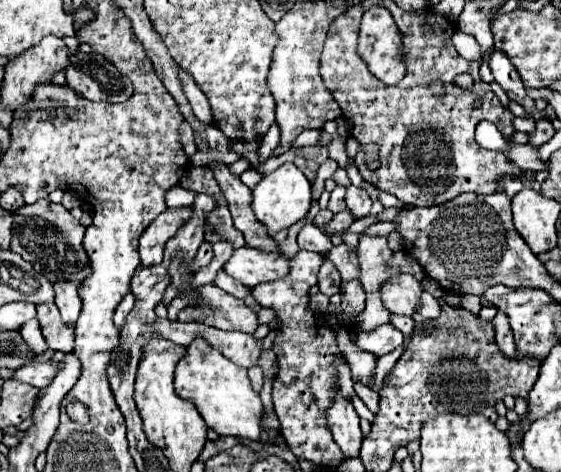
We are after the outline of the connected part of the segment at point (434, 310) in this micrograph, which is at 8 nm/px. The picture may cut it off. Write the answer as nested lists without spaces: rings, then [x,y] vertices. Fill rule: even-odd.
[[[423,291],[421,301],[419,301],[419,307],[417,307],[417,313],[423,315],[425,319],[439,317],[439,303],[437,303],[437,299],[429,291]]]

